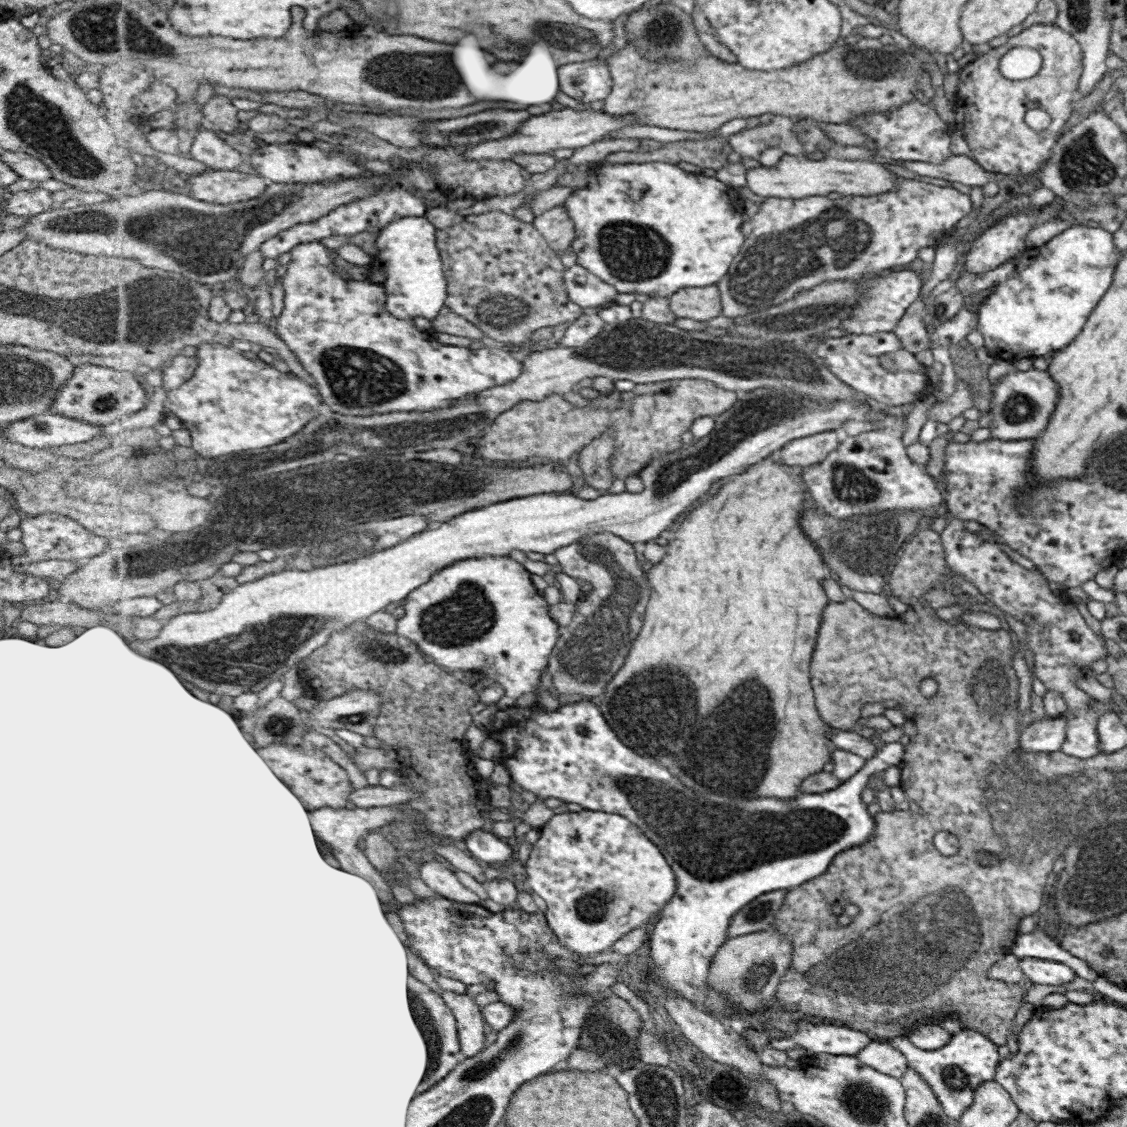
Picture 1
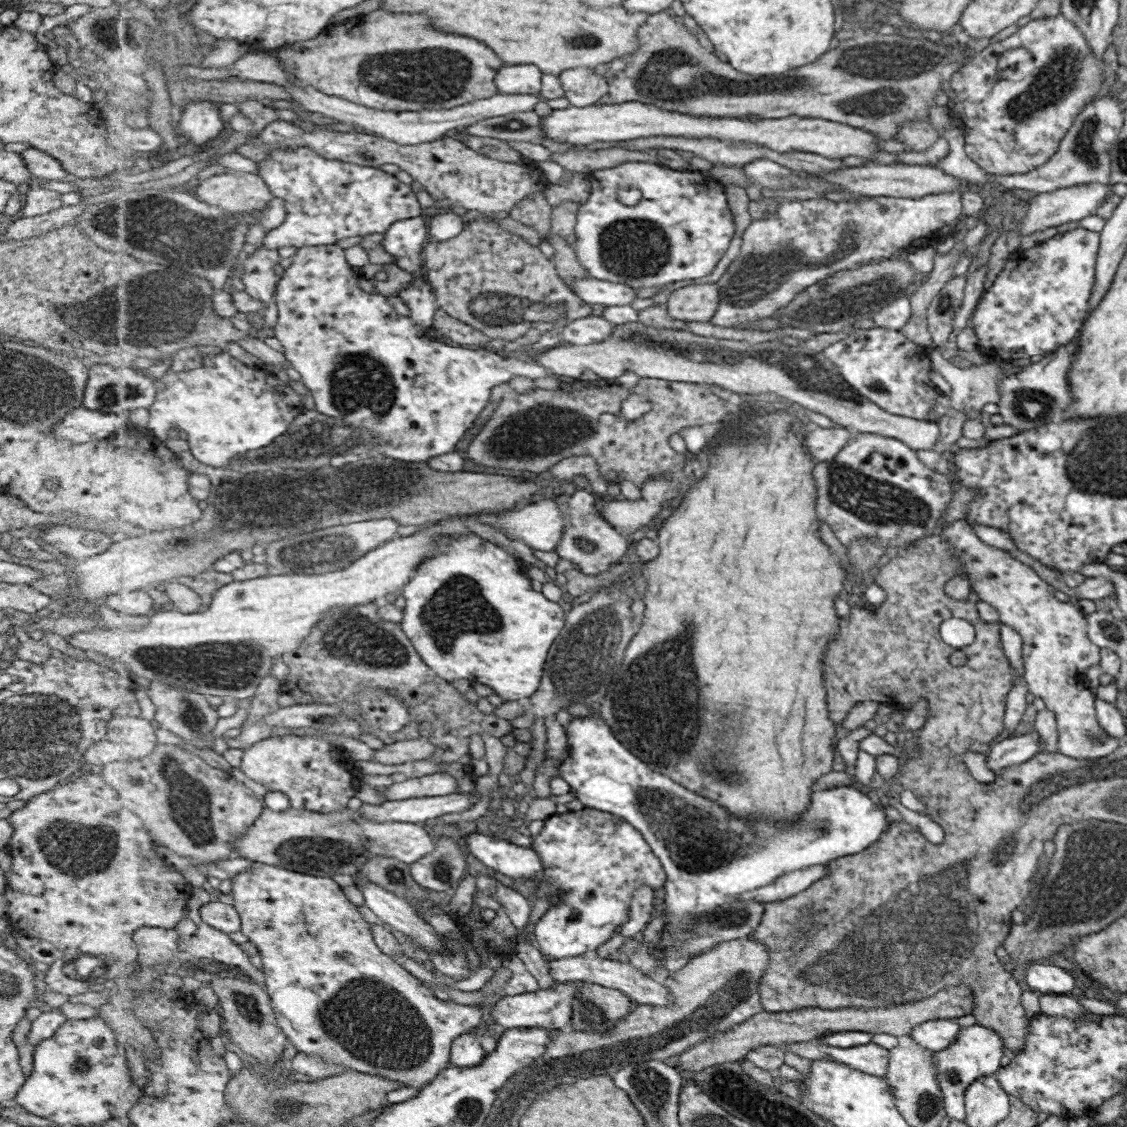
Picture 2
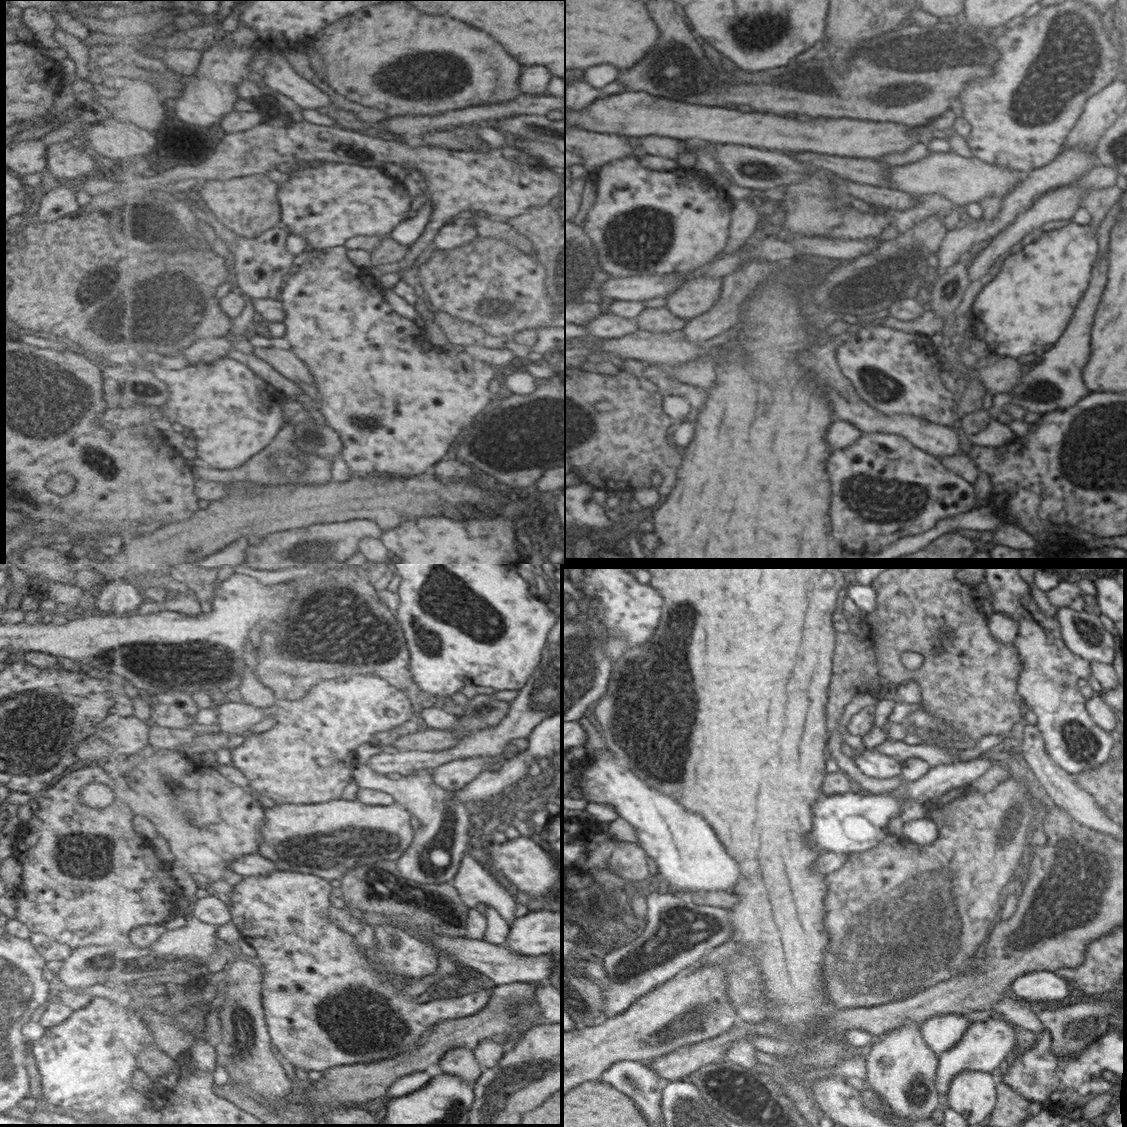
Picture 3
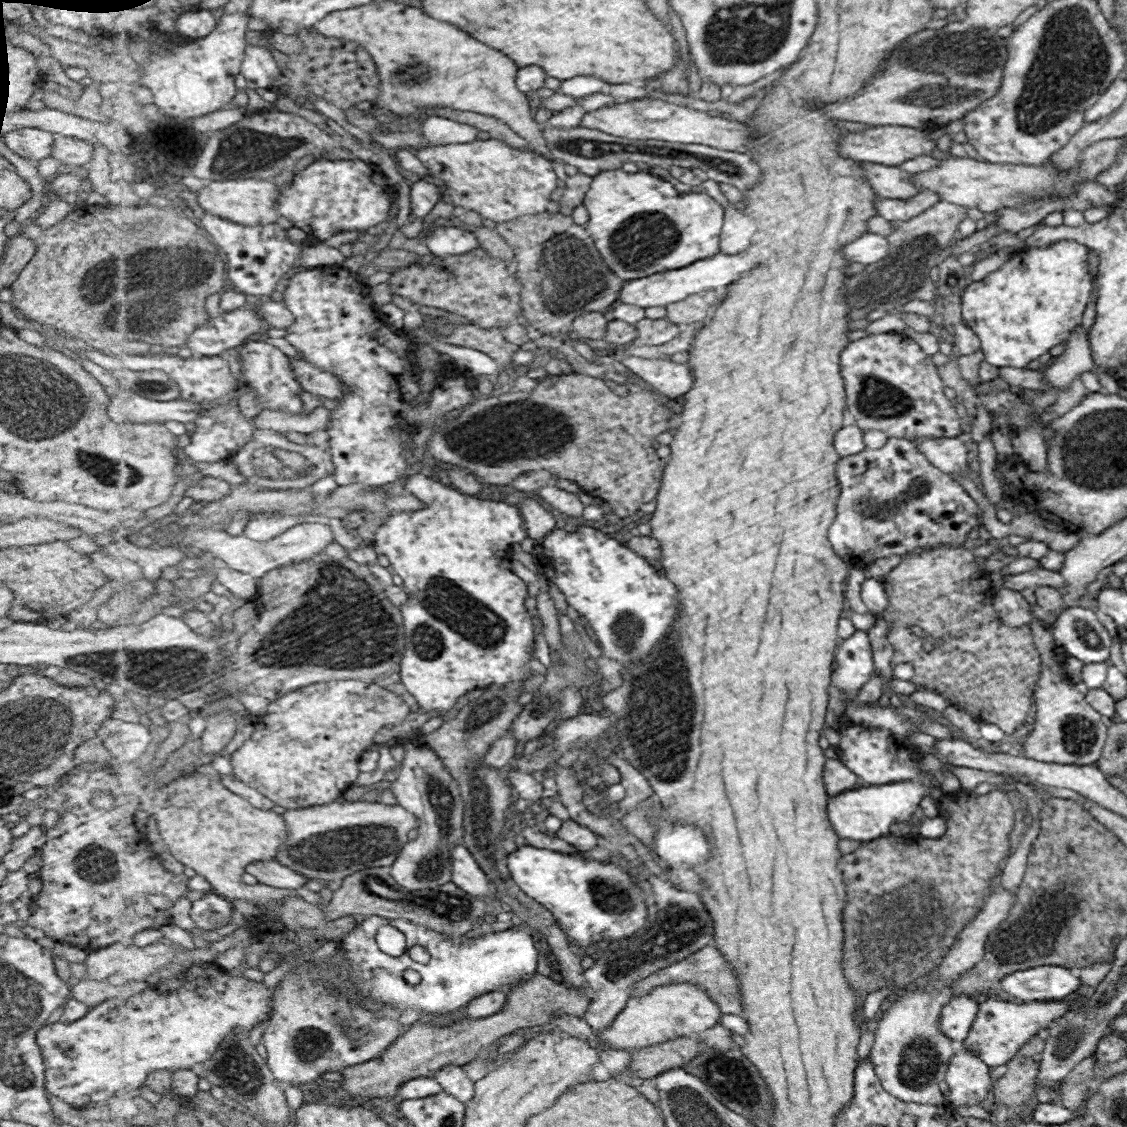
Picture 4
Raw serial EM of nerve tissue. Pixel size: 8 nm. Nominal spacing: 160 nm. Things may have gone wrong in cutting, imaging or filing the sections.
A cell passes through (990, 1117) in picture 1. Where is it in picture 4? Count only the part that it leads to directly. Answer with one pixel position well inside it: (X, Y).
(968, 1080)

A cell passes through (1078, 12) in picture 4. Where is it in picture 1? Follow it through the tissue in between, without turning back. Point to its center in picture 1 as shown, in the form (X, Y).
(995, 110)

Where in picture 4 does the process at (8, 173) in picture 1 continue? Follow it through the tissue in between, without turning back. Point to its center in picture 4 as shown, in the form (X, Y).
(34, 144)

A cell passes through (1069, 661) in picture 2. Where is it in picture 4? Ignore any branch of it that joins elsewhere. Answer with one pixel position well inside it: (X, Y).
(1068, 731)

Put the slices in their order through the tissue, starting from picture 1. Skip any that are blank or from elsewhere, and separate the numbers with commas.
1, 2, 3, 4

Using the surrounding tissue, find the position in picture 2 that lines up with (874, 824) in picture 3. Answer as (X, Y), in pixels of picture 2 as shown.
(879, 819)

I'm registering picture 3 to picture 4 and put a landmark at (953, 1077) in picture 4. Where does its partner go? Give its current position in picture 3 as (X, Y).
(948, 1082)

